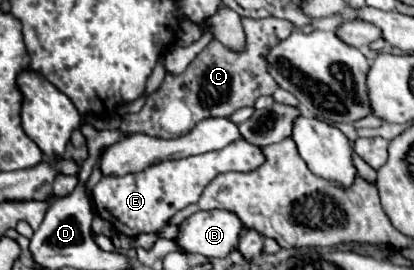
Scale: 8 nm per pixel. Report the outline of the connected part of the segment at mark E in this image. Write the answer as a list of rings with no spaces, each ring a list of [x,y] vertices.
[[[246,140],[232,142],[222,150],[188,156],[182,160],[166,160],[154,164],[142,172],[124,174],[124,176],[104,176],[92,188],[92,202],[96,214],[110,222],[116,232],[136,238],[138,234],[156,234],[160,232],[170,218],[186,208],[188,204],[198,202],[202,190],[222,172],[250,172],[262,164],[262,152],[248,144]]]

